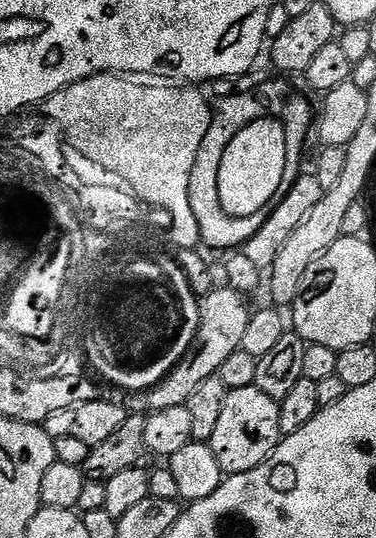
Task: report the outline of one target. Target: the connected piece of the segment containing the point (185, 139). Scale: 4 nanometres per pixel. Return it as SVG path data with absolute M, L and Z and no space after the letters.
M97 73L94 77L84 79L75 85L69 85L67 89L57 90L49 100L49 112L51 117L58 118L62 122L63 129L69 133L70 141L85 152L89 150L90 157L97 158L102 165L110 165L113 169L118 169L118 173L122 173L122 177L130 177L130 185L134 185L136 192L140 194L140 199L146 199L150 203L154 203L156 207L162 209L163 214L168 218L168 225L175 229L178 233L186 233L187 246L194 247L199 244L198 224L192 215L192 207L188 203L188 179L191 171L196 167L196 151L200 147L200 143L206 134L206 126L208 118L212 113L211 102L206 102L206 97L201 93L198 87L171 87L166 83L154 83L158 85L137 85L137 80L127 79L122 75L112 73Z

